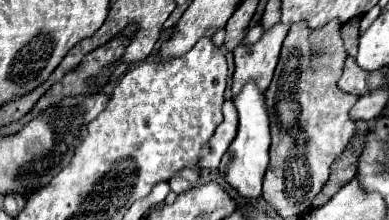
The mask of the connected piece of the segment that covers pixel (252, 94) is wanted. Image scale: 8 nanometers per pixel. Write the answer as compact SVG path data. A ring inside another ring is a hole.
M247 82L239 96L231 98L237 112L239 112L239 130L235 140L231 142L229 150L221 158L219 172L227 180L231 188L235 188L245 198L257 198L261 194L261 180L269 164L269 144L271 144L271 130L269 130L269 112L265 106L265 92L259 90L255 82Z

